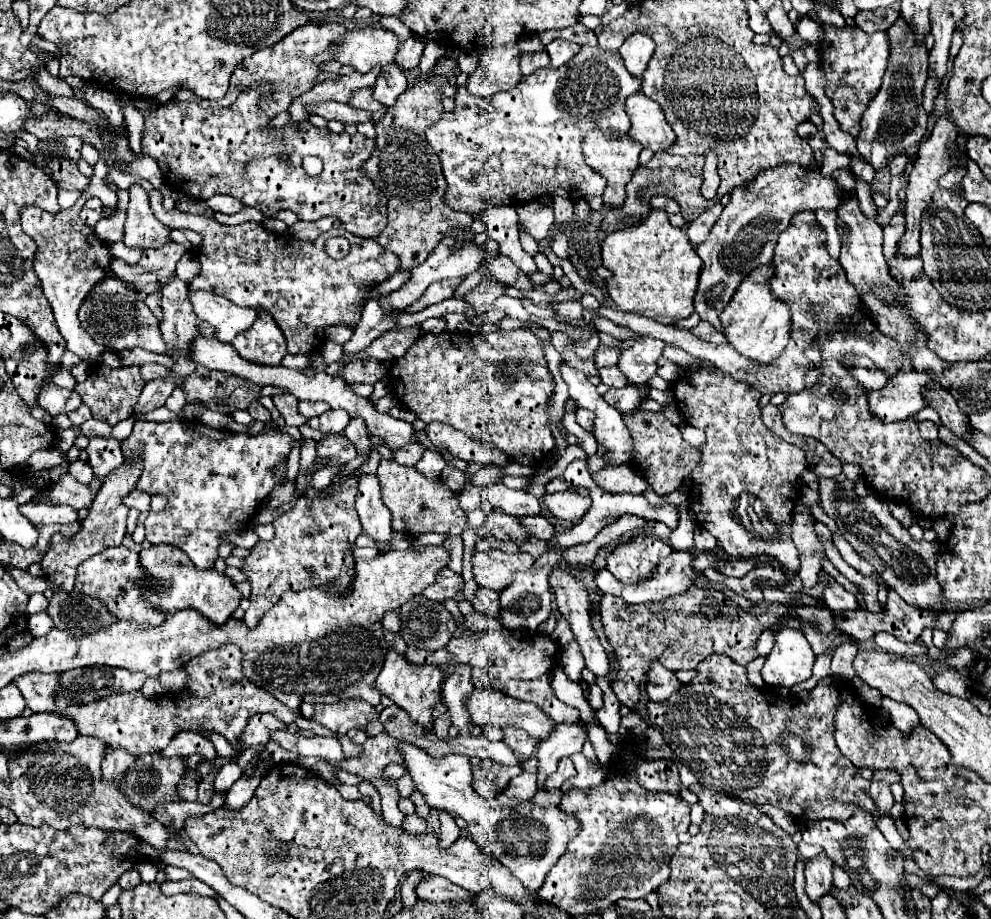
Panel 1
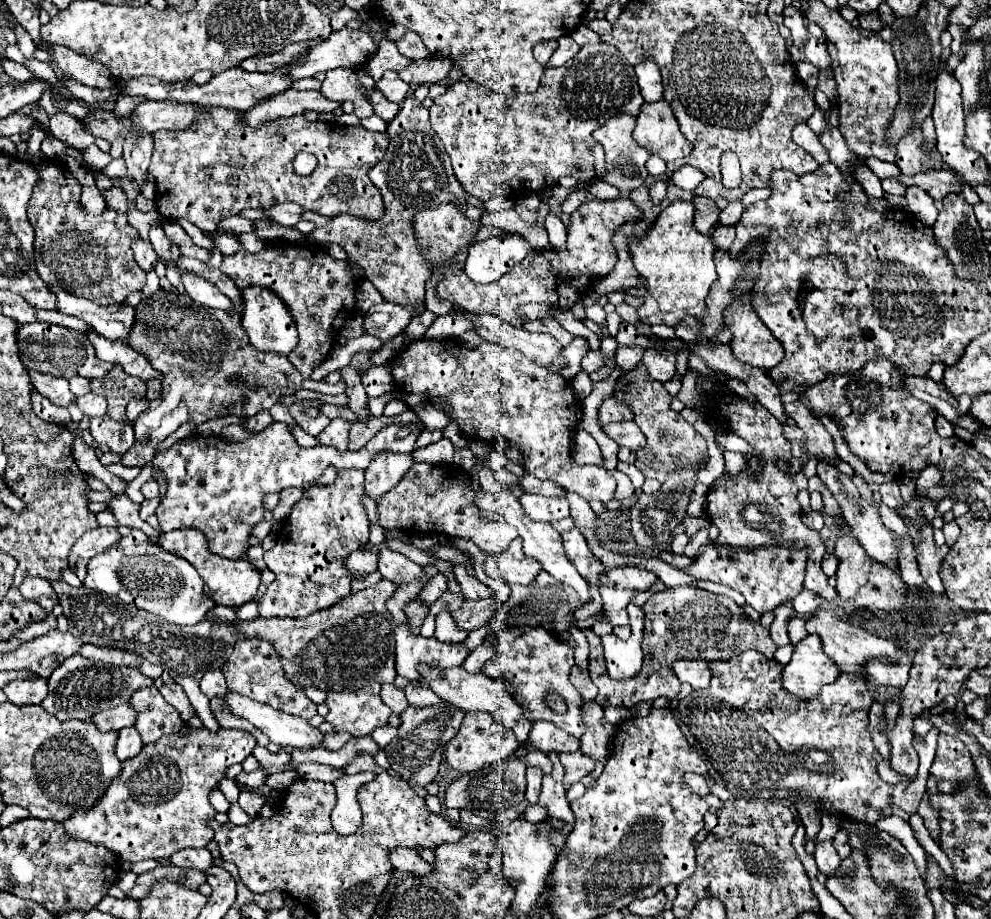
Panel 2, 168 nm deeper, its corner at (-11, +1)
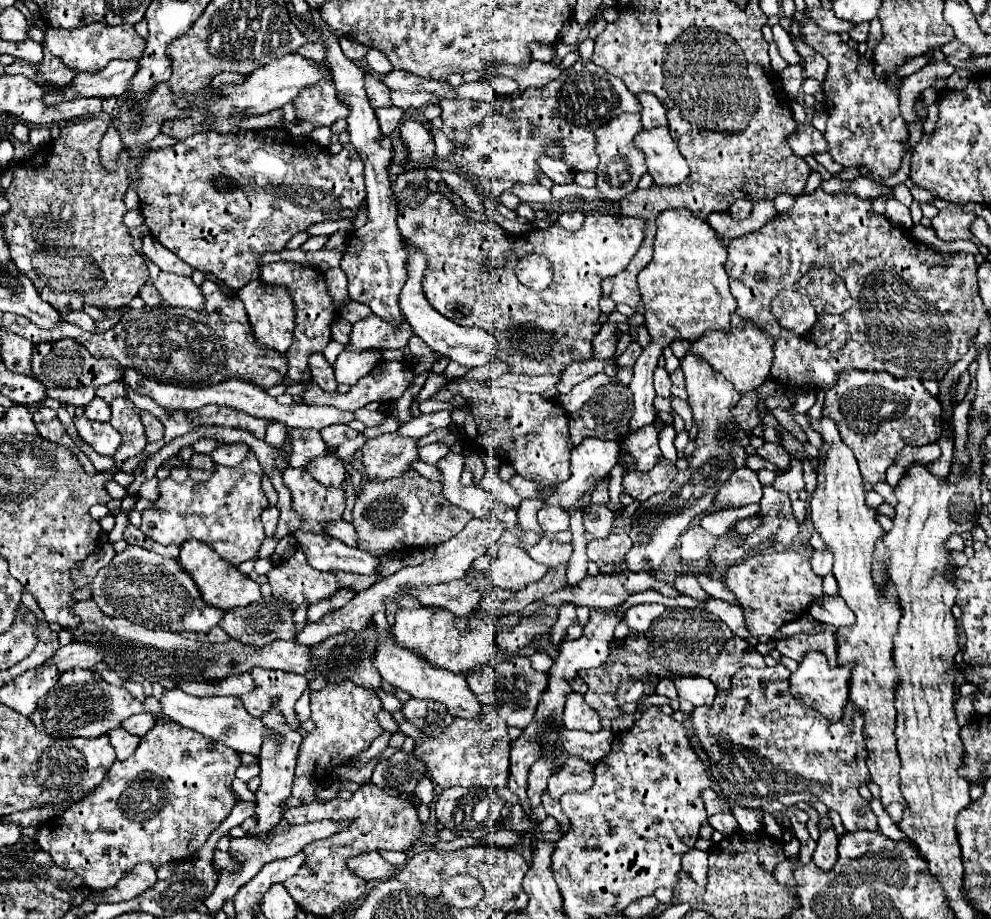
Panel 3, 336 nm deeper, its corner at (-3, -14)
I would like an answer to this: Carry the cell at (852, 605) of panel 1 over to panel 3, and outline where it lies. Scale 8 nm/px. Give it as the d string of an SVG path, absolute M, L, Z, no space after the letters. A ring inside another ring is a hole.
M823 551L823 553L815 553L813 559L811 559L811 567L813 571L819 575L819 577L825 577L832 572L834 559L831 559L831 553L829 551Z

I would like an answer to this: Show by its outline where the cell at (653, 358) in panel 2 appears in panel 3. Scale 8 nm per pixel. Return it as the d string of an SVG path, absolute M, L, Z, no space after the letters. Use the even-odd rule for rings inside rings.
M657 367L653 373L653 379L655 379L655 393L659 397L671 397L671 393L669 393L671 381L669 381L669 373L665 371L665 367Z

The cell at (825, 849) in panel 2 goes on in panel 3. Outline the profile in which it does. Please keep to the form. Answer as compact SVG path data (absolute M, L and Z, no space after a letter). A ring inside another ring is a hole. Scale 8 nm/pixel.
M833 829L821 831L821 837L817 841L817 849L813 853L813 863L821 869L821 871L831 871L835 861L837 861L837 835Z

